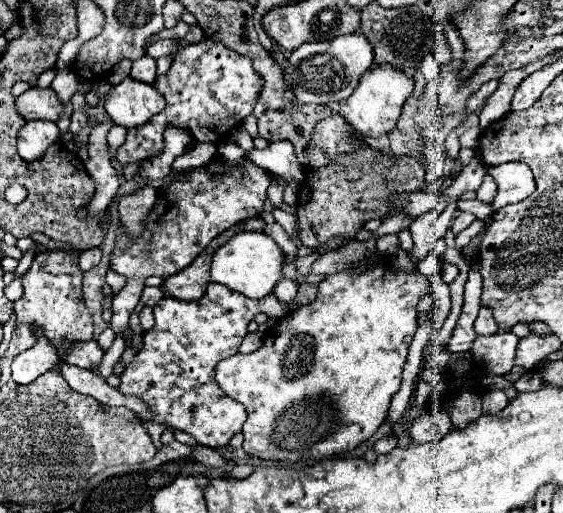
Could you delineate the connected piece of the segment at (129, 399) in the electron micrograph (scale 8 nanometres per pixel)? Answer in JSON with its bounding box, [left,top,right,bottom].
[61,364,143,418]

